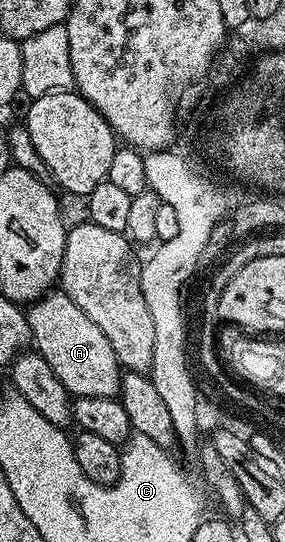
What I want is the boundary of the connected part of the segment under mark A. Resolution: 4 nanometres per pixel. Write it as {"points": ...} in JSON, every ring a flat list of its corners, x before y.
{"points":[[55,288,26,307,25,315,31,329,31,340,34,349,53,368,57,380,75,398,81,396,105,396,114,398,119,393,121,367,109,344,105,332,69,300,62,289]]}

